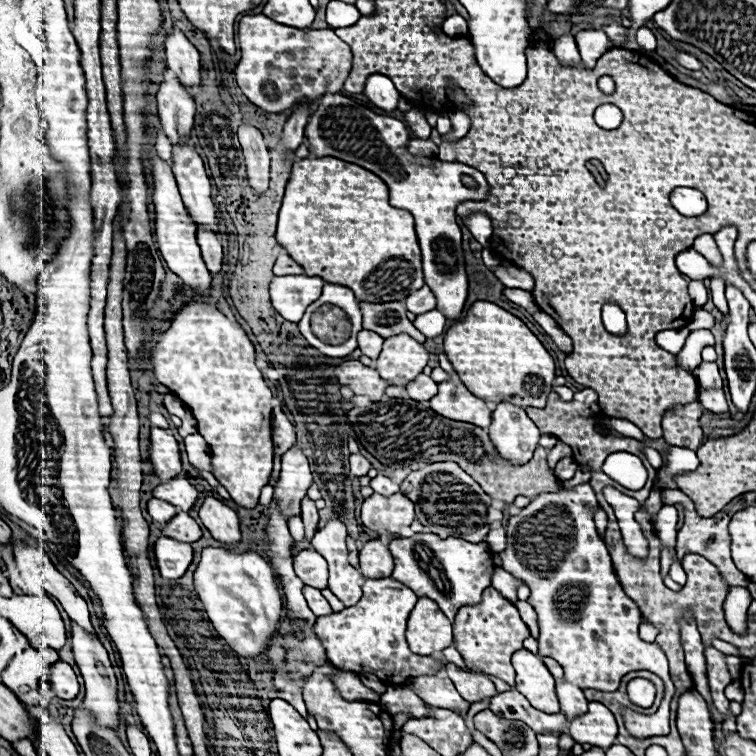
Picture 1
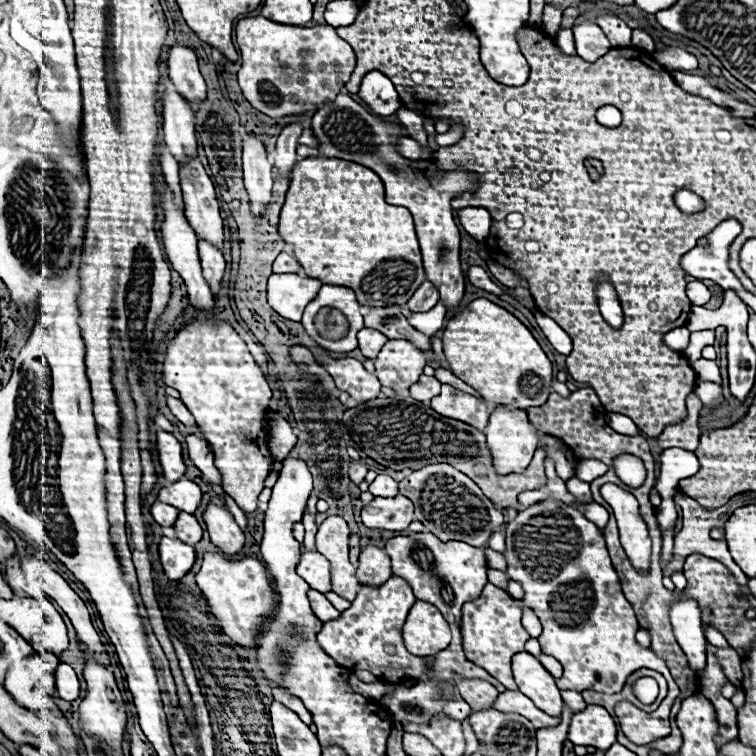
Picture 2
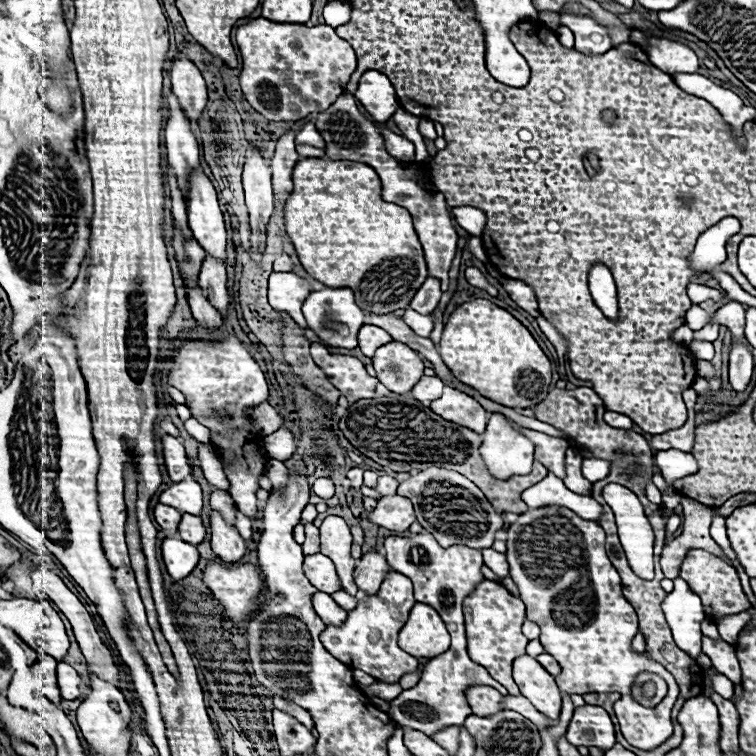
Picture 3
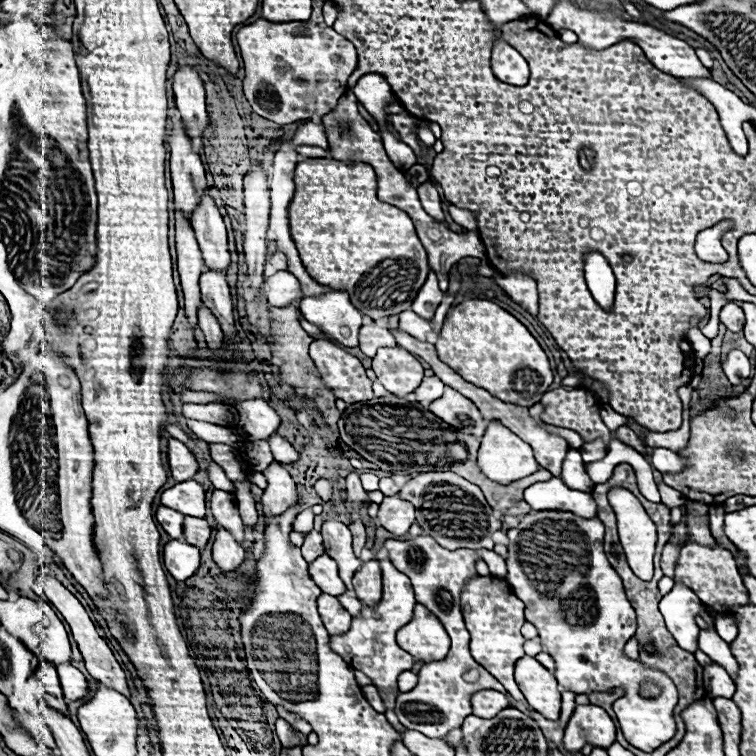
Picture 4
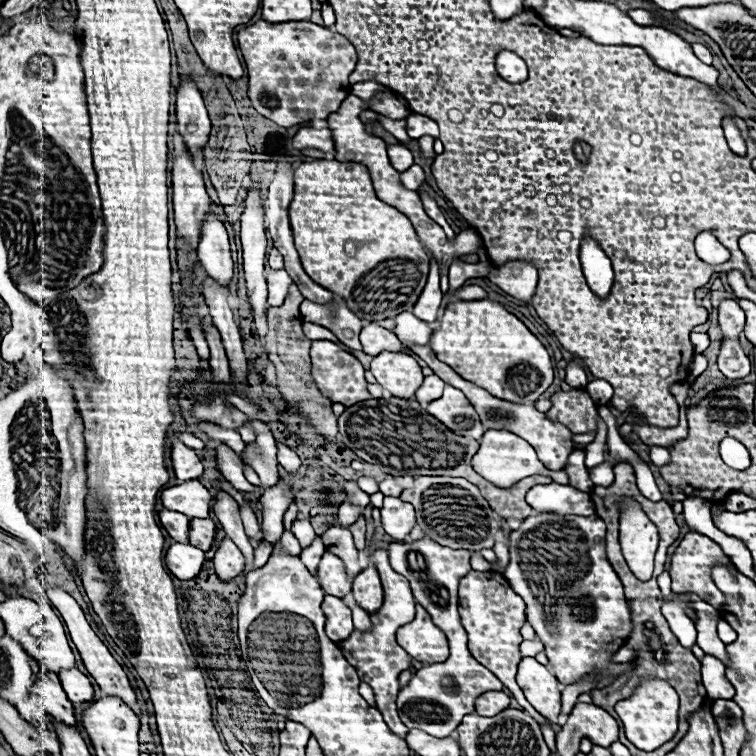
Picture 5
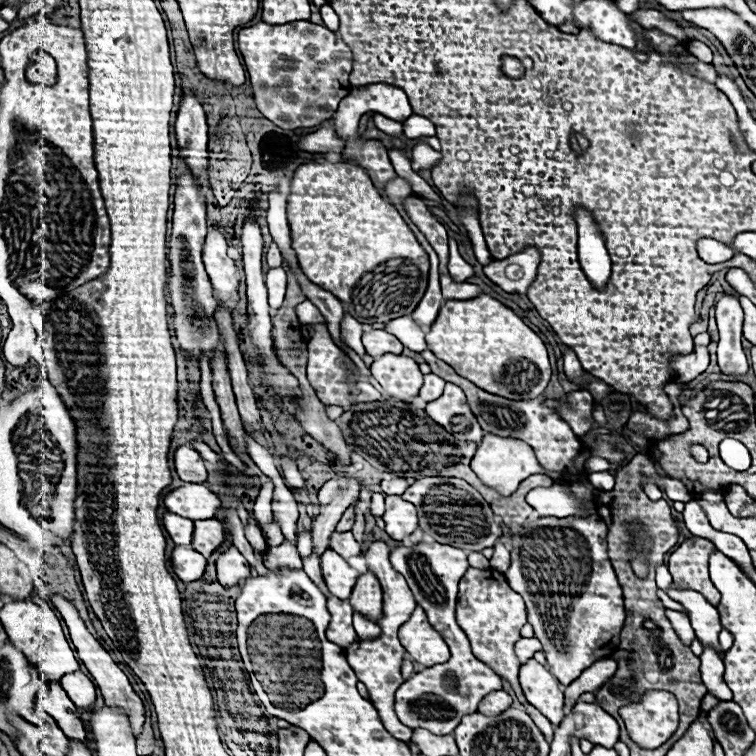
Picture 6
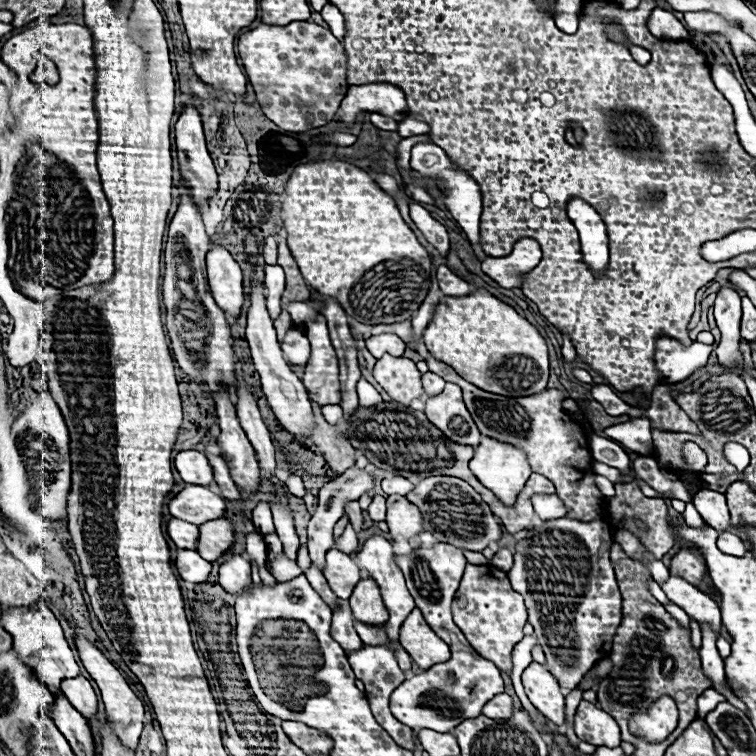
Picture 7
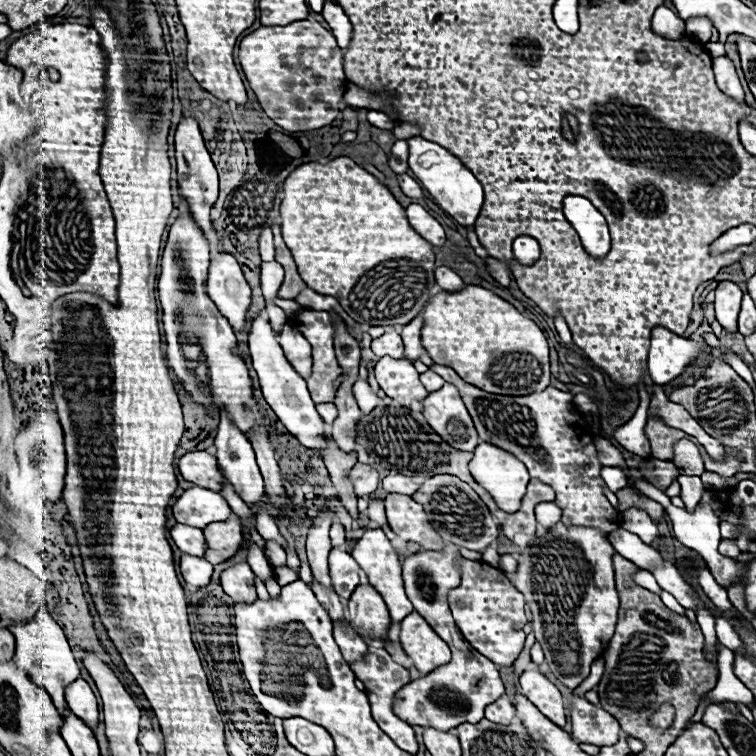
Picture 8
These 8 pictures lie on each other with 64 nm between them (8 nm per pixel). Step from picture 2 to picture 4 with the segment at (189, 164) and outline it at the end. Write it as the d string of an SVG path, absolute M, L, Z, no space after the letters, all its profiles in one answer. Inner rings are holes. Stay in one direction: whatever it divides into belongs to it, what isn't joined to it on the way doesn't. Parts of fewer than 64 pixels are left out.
M208 188L204 190L204 196L200 198L196 210L192 212L190 222L196 232L206 266L226 272L230 264L226 226L220 210L214 204L214 198L208 194Z

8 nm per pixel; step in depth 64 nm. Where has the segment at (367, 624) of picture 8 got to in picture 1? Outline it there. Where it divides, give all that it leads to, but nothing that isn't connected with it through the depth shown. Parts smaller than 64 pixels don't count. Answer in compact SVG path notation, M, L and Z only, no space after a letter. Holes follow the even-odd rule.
M370 540L360 550L360 572L364 578L390 578L394 572L394 558L388 544Z

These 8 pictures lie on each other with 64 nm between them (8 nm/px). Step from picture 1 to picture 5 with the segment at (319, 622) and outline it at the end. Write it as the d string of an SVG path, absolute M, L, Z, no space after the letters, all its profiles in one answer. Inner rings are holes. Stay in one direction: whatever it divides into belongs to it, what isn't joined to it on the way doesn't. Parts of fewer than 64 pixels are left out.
M376 550L374 552L374 558L372 558L374 566L378 568L380 572L380 578L382 578L382 586L384 586L384 604L380 606L378 612L370 614L370 630L368 632L362 632L360 638L358 638L358 630L354 630L346 640L340 640L338 642L338 648L342 650L344 658L358 670L360 678L372 686L374 694L376 694L376 704L378 704L378 710L382 712L386 724L390 726L392 732L396 732L398 736L404 736L406 738L406 732L408 728L400 722L398 718L398 712L396 712L396 696L398 696L398 674L406 668L410 668L410 662L412 658L396 644L396 630L402 626L402 624L408 624L410 620L414 620L414 596L412 596L412 590L410 590L410 584L408 580L394 572L390 562L388 562L388 552L386 550Z

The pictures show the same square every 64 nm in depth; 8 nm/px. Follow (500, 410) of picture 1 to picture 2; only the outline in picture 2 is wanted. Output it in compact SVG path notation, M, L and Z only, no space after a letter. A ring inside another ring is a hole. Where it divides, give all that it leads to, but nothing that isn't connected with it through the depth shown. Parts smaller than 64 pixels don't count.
M498 406L490 414L490 424L486 428L486 442L492 454L492 464L498 472L524 472L532 460L534 450L538 448L538 430L530 426L526 410Z

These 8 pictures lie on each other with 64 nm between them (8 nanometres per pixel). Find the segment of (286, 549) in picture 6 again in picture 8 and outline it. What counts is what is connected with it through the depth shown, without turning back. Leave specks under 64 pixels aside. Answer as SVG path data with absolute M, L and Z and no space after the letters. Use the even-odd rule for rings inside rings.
M284 564L284 566L274 568L274 576L276 576L276 580L278 580L280 586L286 586L286 584L290 584L290 582L294 582L294 580L298 578L298 572L294 572L292 568L288 568L288 566Z

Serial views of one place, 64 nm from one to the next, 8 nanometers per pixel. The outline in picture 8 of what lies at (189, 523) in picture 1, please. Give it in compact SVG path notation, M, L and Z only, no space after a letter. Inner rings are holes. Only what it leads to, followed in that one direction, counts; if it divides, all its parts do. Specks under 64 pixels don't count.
M232 516L224 522L210 524L210 528L204 528L204 536L206 536L204 558L210 564L220 564L238 552L242 544L242 526L238 518Z

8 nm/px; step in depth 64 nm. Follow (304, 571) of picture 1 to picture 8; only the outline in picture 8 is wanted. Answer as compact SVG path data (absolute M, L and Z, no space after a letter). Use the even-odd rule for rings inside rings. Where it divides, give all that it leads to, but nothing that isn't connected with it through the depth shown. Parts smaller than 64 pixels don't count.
M332 548L328 556L330 566L330 580L336 594L344 600L348 600L354 592L354 588L362 582L360 572L362 568L356 564L356 560L342 548Z

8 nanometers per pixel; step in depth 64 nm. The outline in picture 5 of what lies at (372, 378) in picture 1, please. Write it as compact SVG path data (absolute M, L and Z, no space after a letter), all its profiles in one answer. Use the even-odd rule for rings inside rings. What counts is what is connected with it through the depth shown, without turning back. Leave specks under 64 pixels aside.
M314 340L310 348L310 358L312 358L312 376L322 390L324 396L328 396L332 402L340 402L344 406L352 406L362 400L370 400L370 392L366 390L366 378L364 378L364 368L362 364L342 348L338 348L330 340Z

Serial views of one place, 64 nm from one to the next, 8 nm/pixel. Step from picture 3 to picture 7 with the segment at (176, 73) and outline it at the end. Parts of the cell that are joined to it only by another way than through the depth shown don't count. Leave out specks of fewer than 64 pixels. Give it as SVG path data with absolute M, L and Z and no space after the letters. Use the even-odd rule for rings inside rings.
M190 104L184 106L174 128L176 128L176 150L178 150L178 162L180 162L182 180L190 188L190 194L194 196L194 202L198 204L198 208L204 210L206 204L208 204L208 198L212 198L214 192L216 192L218 180L216 180L216 170L214 170L214 164L212 164L210 152L206 150L204 126L202 126L202 118L200 118L198 108L194 108Z

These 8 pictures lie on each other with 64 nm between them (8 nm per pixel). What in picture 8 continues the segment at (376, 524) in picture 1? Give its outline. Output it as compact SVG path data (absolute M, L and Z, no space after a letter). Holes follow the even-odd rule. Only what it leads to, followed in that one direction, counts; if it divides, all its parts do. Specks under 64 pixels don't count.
M386 496L388 524L394 534L406 542L418 542L424 550L438 550L444 546L442 538L430 528L422 504L410 500L410 496Z

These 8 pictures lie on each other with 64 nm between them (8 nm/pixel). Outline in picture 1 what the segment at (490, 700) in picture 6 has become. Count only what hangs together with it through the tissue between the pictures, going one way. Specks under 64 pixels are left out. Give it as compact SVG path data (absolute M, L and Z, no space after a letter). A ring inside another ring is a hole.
M446 664L444 670L446 670L448 678L454 682L460 696L464 700L468 700L470 704L478 702L486 696L492 698L496 694L496 688L494 688L492 680L486 674L472 674L472 672L466 672L466 670L462 670L454 664Z

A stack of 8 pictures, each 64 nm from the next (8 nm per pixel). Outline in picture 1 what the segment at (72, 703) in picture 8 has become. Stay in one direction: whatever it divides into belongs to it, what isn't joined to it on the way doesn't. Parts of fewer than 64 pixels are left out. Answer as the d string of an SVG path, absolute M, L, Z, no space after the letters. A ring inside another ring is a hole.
M62 660L54 662L48 670L48 678L50 678L50 688L52 688L54 696L58 696L62 700L72 700L78 696L80 684L78 684L78 678L70 664L66 664Z

